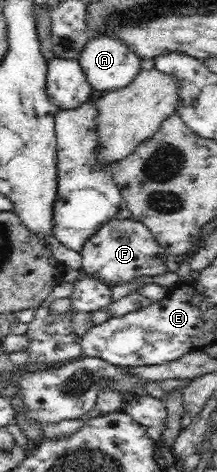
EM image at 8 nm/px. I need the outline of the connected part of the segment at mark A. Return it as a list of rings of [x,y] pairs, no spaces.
[[[109,34],[92,35],[79,52],[78,62],[82,67],[86,80],[92,88],[102,92],[119,90],[120,87],[127,86],[135,76],[139,74],[142,58],[135,54],[133,47],[125,43],[121,38],[115,38]]]

